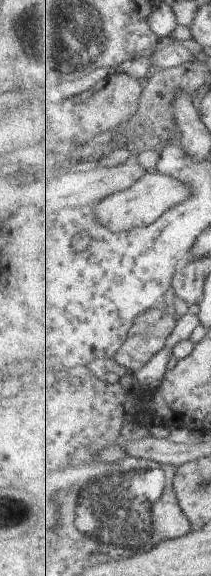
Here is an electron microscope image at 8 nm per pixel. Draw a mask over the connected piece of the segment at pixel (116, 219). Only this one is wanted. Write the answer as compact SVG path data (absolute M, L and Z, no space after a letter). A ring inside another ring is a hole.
M159 173L146 174L133 186L122 191L110 194L99 201L94 208L96 219L109 230L121 232L121 230L133 230L141 227L151 226L158 221L163 214L176 204L186 201L192 193L192 187L184 182Z

